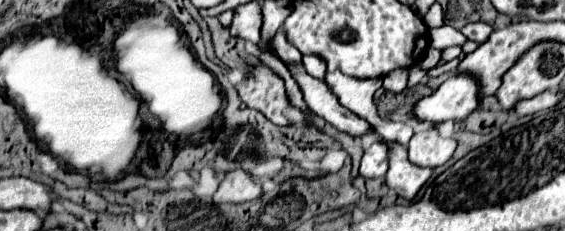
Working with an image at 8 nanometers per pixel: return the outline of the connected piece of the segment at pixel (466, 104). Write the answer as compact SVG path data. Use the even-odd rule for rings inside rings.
M470 74L450 76L432 96L422 98L414 116L418 120L428 120L432 124L444 120L464 120L480 104L480 86Z

